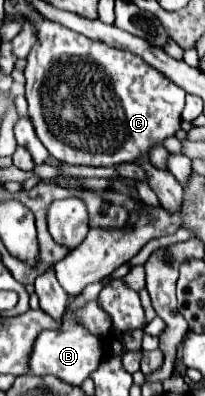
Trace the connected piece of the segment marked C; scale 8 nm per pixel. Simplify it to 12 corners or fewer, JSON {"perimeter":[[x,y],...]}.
{"perimeter":[[36,22],[24,68],[54,160],[136,162],[186,92],[140,56]]}

